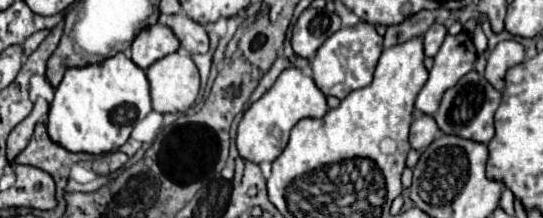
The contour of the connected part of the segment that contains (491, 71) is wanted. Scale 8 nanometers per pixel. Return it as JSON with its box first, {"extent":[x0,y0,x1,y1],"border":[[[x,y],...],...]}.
{"extent":[486,40,524,88],"border":[[[502,40],[488,56],[488,66],[486,66],[486,80],[496,88],[504,88],[504,76],[506,70],[520,64],[524,60],[524,46],[516,40]]]}

